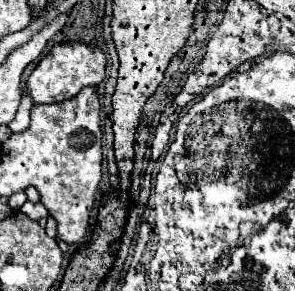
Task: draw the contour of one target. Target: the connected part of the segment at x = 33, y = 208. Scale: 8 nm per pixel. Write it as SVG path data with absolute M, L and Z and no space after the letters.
M27 201L23 207L21 207L21 211L25 211L25 215L29 215L31 219L41 219L41 217L49 217L49 213L47 213L47 209L41 205L41 203L31 203L31 201Z

